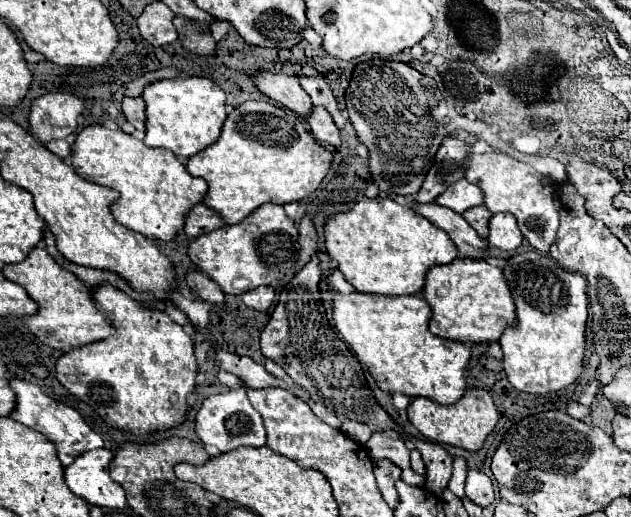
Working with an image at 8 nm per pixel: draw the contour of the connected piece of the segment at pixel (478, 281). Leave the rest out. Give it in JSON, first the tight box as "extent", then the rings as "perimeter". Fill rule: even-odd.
{"extent":[422,259,516,343],"perimeter":[[[454,259],[450,265],[432,267],[426,275],[426,285],[422,295],[432,307],[430,331],[442,339],[452,339],[462,343],[494,343],[502,337],[508,325],[516,323],[516,305],[514,305],[510,287],[502,275],[502,269],[492,267],[488,261]]]}

